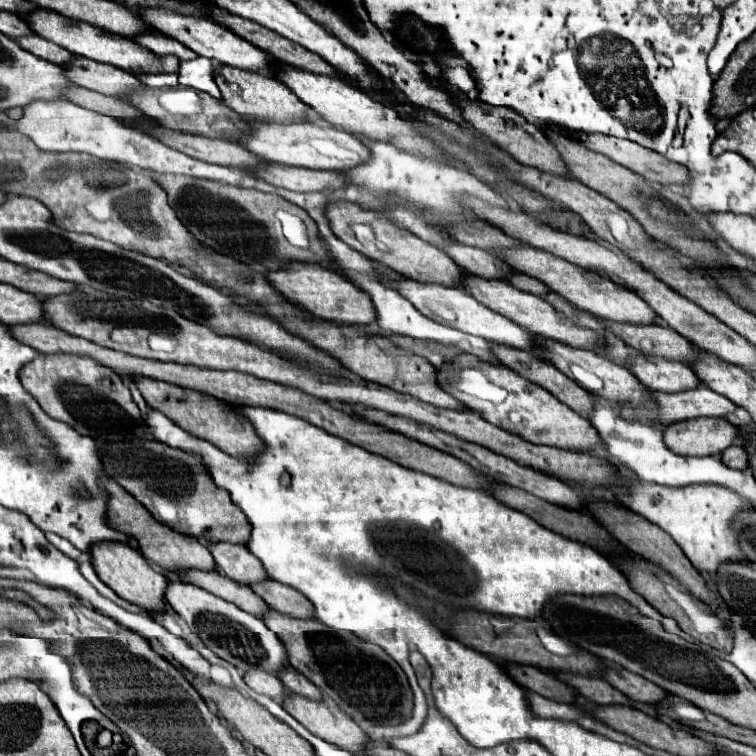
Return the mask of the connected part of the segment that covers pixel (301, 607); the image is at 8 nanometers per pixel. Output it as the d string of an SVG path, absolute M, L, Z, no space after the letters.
M264 579L260 583L252 583L250 589L266 601L266 605L270 605L272 609L276 611L282 611L282 613L288 613L292 617L312 617L310 615L310 601L304 599L302 593L294 591L292 587L286 587L274 579Z

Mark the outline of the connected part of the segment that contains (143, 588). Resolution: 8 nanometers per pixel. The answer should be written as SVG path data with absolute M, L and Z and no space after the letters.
M100 541L94 547L90 547L90 561L100 581L104 581L112 591L116 591L116 595L130 603L140 605L144 611L164 611L166 607L164 589L168 579L162 573L154 571L134 547L126 543Z

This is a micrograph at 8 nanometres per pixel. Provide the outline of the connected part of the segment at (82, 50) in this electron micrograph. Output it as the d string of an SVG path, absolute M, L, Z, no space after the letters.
M40 7L36 11L30 11L28 15L22 15L22 19L28 23L28 27L36 35L40 35L42 39L52 41L52 43L68 49L74 55L82 55L82 57L90 57L90 59L96 59L96 61L104 61L104 63L110 63L110 65L126 69L126 71L136 71L136 69L144 69L144 71L170 71L170 73L178 71L178 57L166 55L164 59L156 59L150 51L142 49L132 39L114 35L114 33L106 33L106 31L102 31L102 29L98 29L98 27L86 23L86 21L70 19L70 17L64 17L60 13L40 9Z

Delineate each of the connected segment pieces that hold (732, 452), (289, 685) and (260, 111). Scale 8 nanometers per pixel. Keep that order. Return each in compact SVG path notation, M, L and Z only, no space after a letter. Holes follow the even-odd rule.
M728 447L726 451L722 451L720 459L732 469L746 469L746 451L742 451L742 447Z
M286 667L286 671L280 671L278 679L292 693L300 693L300 695L306 695L310 699L322 699L320 689L314 683L310 683L304 675L300 675L294 667Z
M222 65L222 67L214 69L212 77L222 93L222 101L242 117L250 117L254 121L270 121L270 123L290 123L290 121L302 123L302 121L306 121L310 107L306 107L302 101L294 99L294 93L290 93L290 89L286 89L280 81L276 81L274 77L270 77L266 73L242 71L236 67ZM230 83L236 83L240 87L240 93L232 93Z

